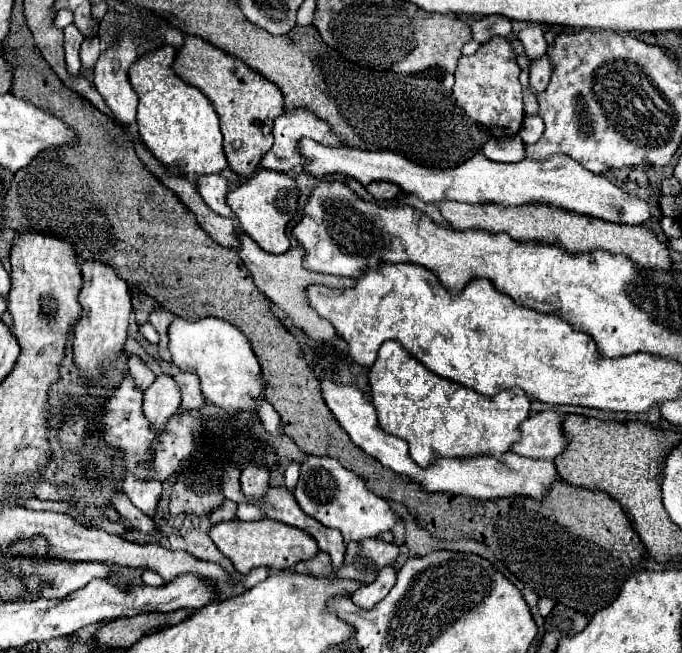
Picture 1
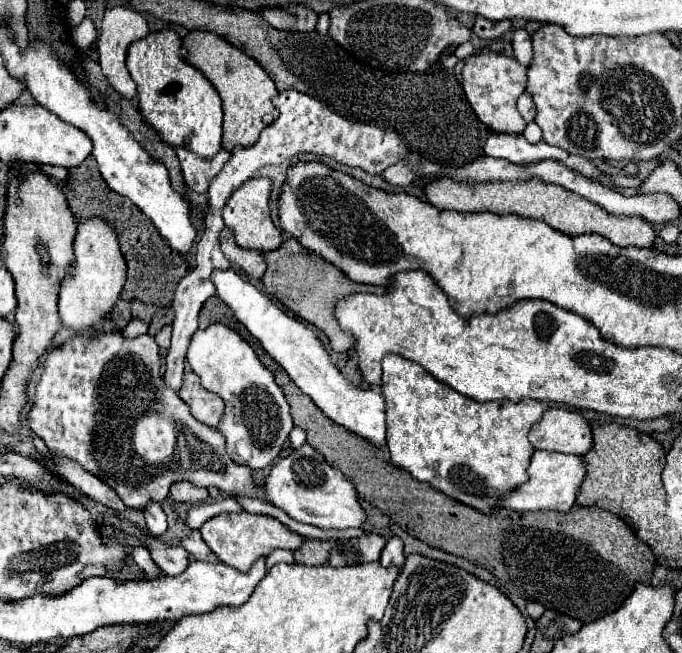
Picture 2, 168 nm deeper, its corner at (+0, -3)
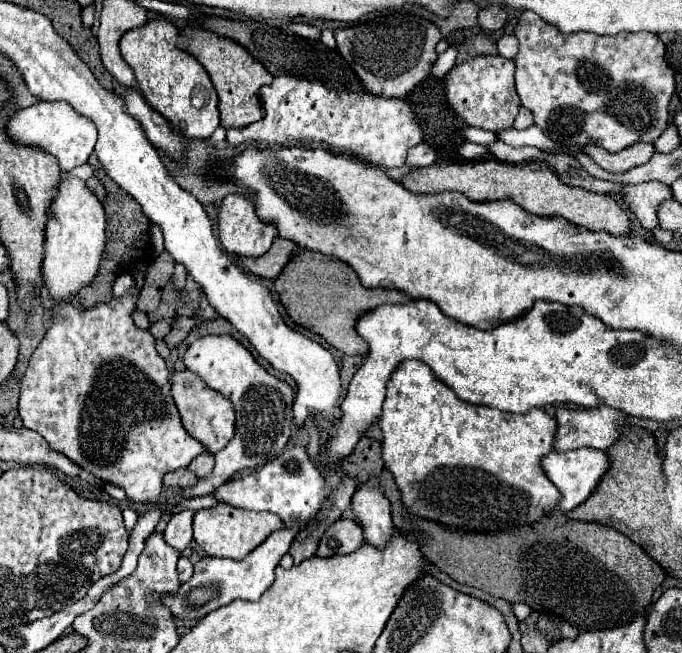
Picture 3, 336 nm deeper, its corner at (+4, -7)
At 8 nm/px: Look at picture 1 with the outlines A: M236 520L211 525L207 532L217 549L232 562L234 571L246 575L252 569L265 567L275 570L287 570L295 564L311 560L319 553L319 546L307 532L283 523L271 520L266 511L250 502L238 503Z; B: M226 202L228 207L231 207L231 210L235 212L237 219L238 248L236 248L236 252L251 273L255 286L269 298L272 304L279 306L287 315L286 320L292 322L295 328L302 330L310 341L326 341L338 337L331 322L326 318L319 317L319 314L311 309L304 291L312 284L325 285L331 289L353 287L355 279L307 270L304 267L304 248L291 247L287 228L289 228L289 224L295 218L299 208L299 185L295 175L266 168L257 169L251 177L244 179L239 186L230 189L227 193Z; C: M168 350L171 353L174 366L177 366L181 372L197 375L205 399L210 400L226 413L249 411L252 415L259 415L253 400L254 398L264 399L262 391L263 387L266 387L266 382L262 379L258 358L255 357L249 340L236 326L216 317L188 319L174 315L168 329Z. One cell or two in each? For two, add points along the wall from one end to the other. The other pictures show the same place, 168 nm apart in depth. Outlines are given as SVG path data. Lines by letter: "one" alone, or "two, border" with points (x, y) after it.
A: two, border (267, 517), (251, 521), (237, 519)
B: two, border (238, 229), (244, 231), (263, 249), (271, 253), (283, 253), (292, 247)
C: one

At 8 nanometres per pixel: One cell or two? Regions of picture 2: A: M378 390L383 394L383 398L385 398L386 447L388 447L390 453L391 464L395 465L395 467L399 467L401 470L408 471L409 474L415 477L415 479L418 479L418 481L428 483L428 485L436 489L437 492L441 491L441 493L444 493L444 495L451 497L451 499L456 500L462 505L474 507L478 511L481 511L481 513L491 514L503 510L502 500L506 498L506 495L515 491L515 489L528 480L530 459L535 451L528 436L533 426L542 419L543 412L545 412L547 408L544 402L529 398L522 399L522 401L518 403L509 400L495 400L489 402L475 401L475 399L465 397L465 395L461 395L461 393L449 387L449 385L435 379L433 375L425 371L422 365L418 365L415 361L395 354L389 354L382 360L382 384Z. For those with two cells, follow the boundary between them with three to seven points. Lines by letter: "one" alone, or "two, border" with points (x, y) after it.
A: one

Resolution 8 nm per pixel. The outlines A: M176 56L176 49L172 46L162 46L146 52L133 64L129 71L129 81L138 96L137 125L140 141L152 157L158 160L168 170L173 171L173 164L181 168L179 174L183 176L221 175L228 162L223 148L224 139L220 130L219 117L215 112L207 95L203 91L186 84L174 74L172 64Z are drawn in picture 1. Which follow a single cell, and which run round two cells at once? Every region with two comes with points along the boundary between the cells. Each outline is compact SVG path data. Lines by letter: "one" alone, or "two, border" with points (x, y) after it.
A: one

